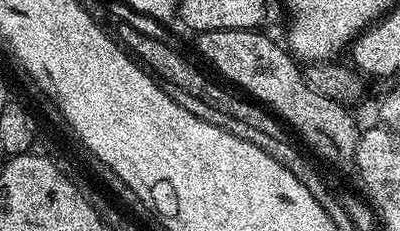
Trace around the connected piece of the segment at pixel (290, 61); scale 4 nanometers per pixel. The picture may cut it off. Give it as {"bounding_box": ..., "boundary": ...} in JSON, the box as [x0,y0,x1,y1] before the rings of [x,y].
{"bounding_box":[196,29,359,163],"boundary":[[[239,29],[203,31],[196,36],[197,51],[223,78],[238,83],[250,100],[268,109],[278,120],[289,122],[301,134],[302,141],[327,162],[337,163],[344,155],[356,156],[359,126],[350,108],[311,89],[299,70],[298,60],[282,44],[281,48],[275,40],[261,34],[265,33]]]}

